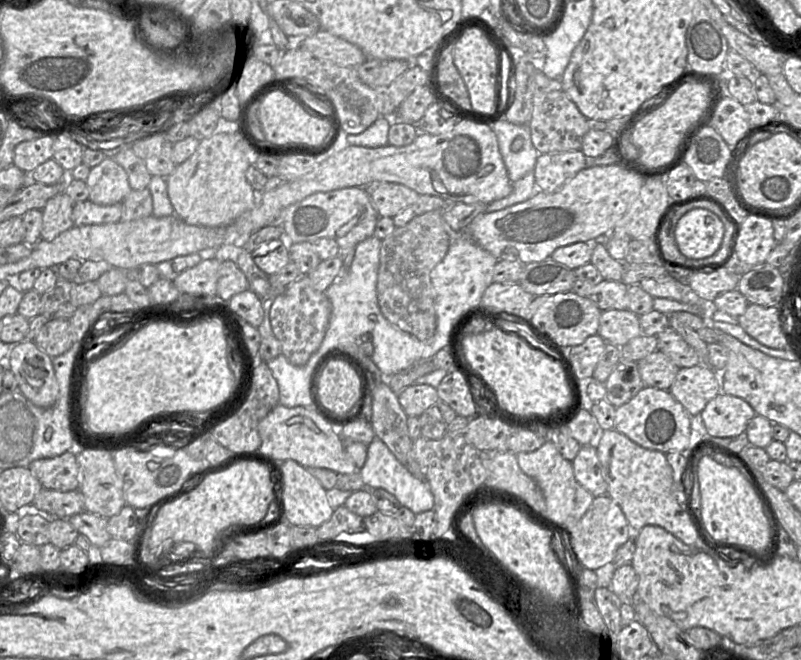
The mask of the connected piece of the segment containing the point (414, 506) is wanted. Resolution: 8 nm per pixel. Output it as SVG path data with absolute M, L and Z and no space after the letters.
M376 436L367 446L366 462L359 473L367 489L386 490L399 501L401 506L408 508L415 515L434 509L434 497L427 481L414 477Z

